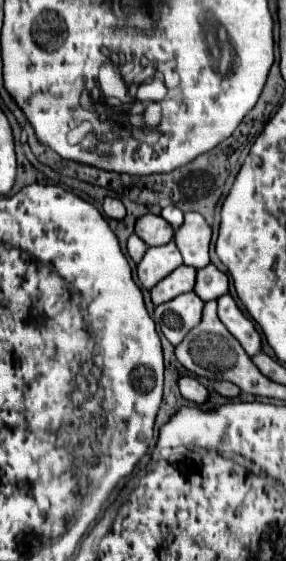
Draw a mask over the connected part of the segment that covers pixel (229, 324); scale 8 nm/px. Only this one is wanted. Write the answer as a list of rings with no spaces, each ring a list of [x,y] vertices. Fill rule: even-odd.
[[[230,294],[222,296],[218,300],[218,314],[224,326],[234,334],[234,338],[244,346],[248,356],[256,356],[262,346],[262,338],[250,318],[244,316],[244,312],[236,306],[234,298]]]

